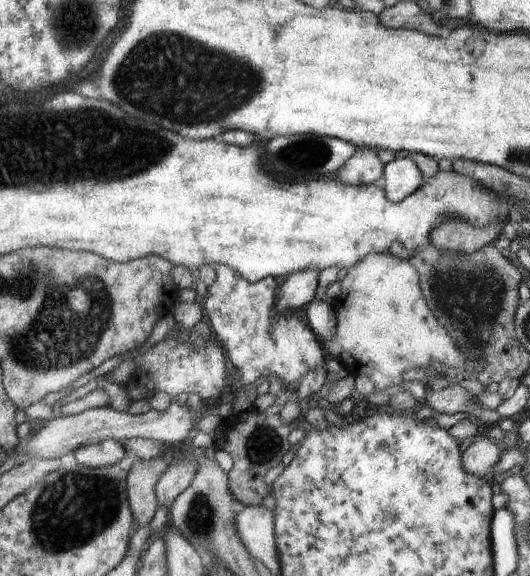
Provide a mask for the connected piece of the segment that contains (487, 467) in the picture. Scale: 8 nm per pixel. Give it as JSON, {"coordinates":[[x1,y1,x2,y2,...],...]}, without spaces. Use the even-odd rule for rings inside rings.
{"coordinates":[[481,430,476,441,463,453,461,464,469,474,477,478,488,478,493,472,494,466,500,460,502,447,499,442,487,436]]}

